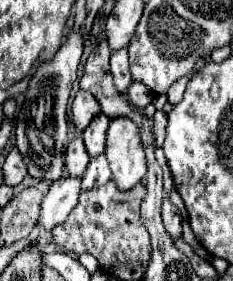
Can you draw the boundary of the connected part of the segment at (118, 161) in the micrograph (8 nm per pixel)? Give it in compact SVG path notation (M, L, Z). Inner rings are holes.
M116 117L110 121L106 157L112 179L120 191L130 191L146 175L146 157L140 131L128 117Z

